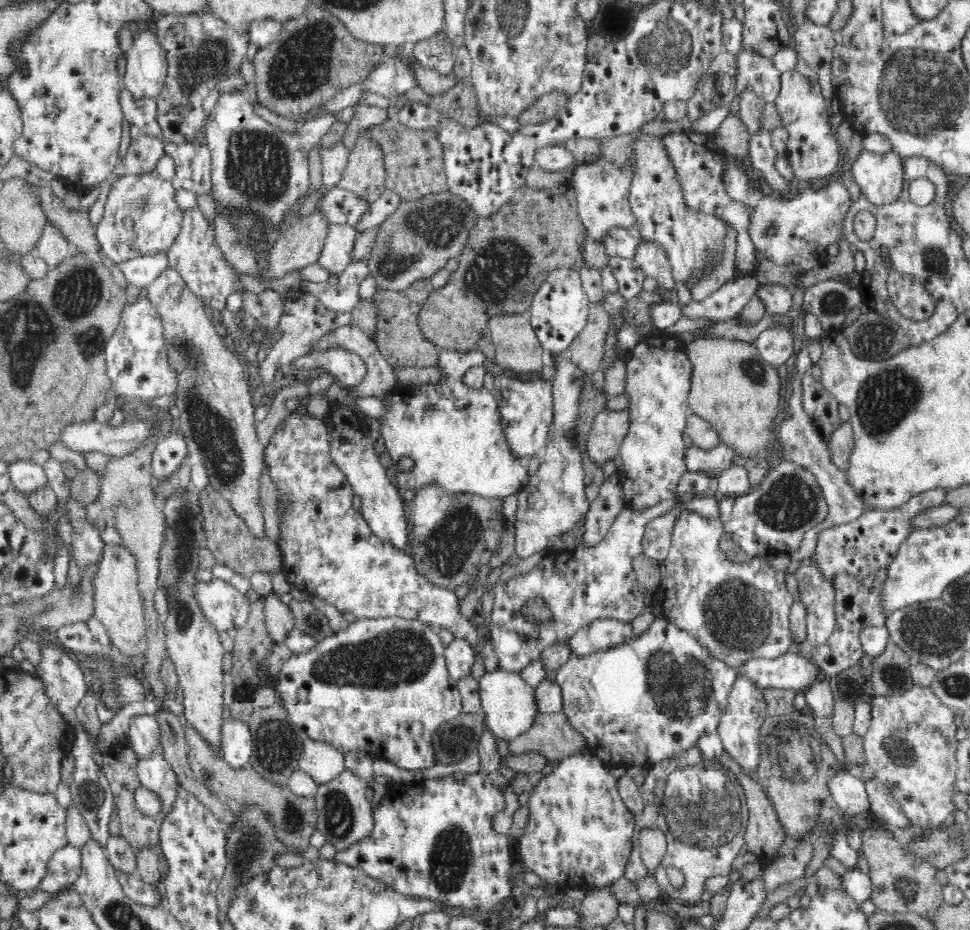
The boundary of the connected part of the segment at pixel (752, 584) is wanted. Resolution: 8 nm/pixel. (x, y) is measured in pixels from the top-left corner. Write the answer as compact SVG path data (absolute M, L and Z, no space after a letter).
M682 512L682 516L678 516L668 554L659 564L661 582L655 594L661 605L660 616L688 631L713 657L732 667L740 668L755 659L778 659L792 649L789 610L794 596L786 589L782 572L771 567L765 557L729 560L720 549L723 531L718 516L704 517L693 512Z

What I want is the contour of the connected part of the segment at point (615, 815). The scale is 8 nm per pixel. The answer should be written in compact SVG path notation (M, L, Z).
M583 751L556 763L548 775L544 775L532 790L528 822L518 839L516 849L528 871L550 882L566 886L608 886L621 876L626 859L632 850L633 814L626 808L618 792L617 779L609 771L610 766L602 758Z

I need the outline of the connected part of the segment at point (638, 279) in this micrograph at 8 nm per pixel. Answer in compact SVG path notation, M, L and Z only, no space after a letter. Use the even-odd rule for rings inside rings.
M609 258L609 269L618 281L619 293L632 304L643 291L647 275L633 258Z

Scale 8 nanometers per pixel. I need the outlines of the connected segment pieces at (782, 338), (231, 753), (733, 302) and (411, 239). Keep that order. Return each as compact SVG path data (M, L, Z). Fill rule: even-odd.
M777 326L765 328L755 340L754 345L759 355L770 366L781 369L793 352L793 335L790 330L782 330Z
M226 718L222 728L222 758L234 768L242 768L253 751L249 722L244 718Z
M752 275L740 276L735 282L724 284L700 302L691 301L683 306L685 317L709 318L714 322L735 319L754 294L757 280Z
M448 190L430 193L418 200L400 201L395 212L380 225L376 240L364 259L369 274L376 279L377 287L406 290L416 280L431 277L450 257L456 257L465 247L474 226L474 213Z

